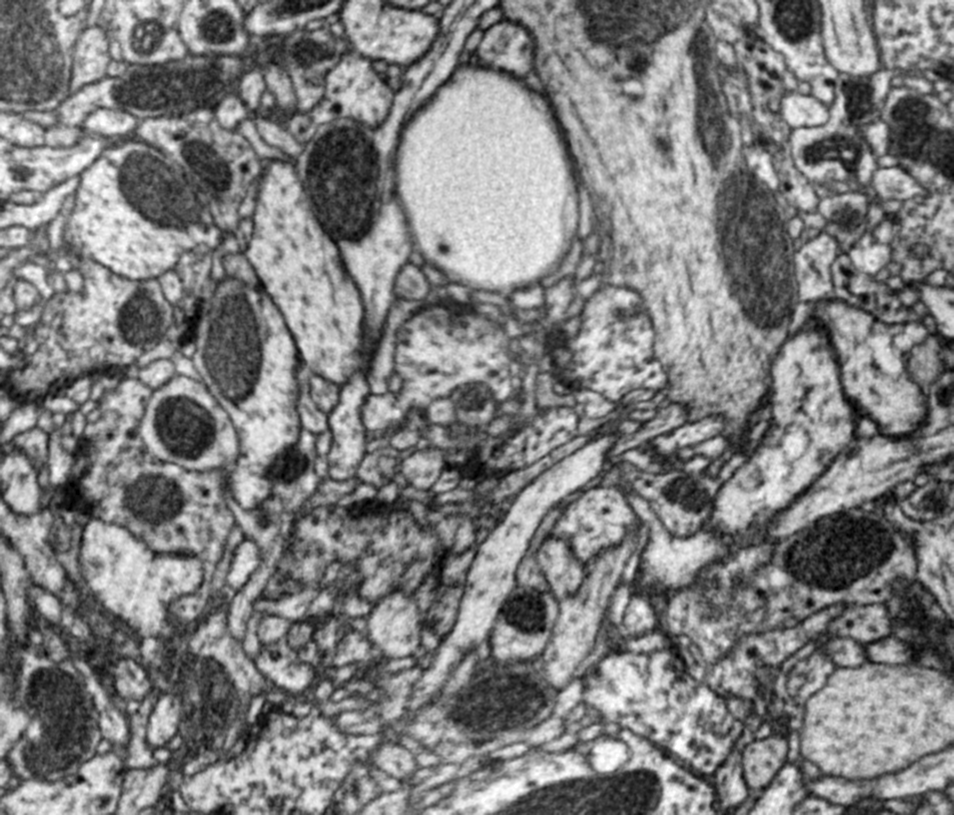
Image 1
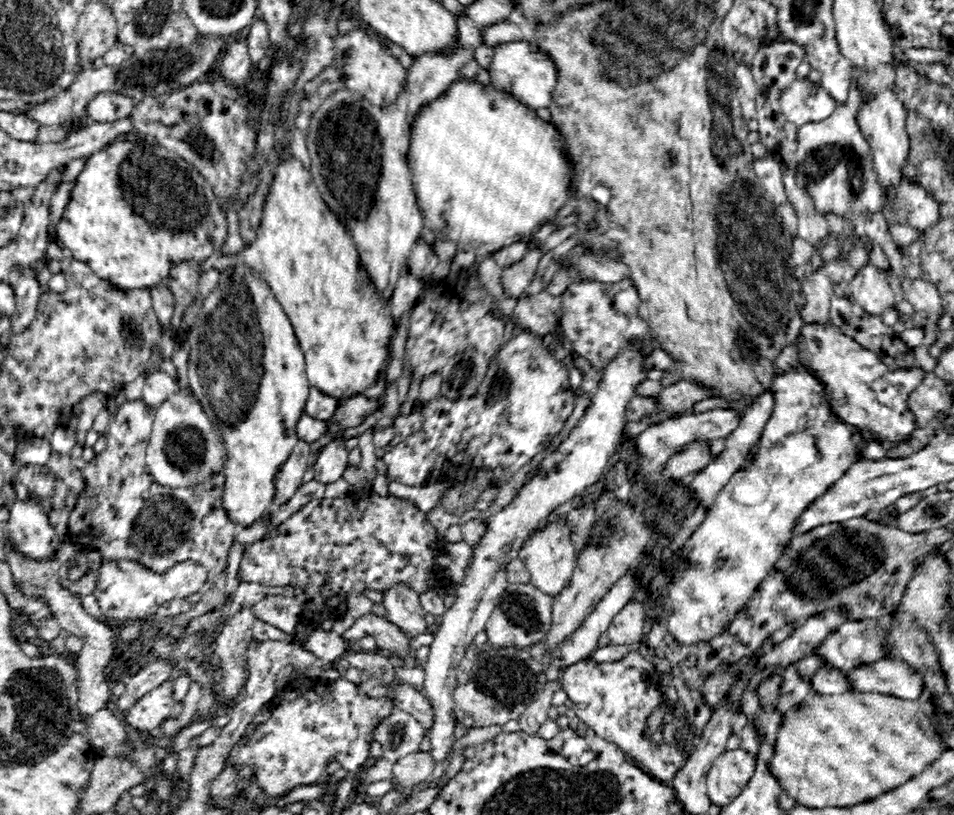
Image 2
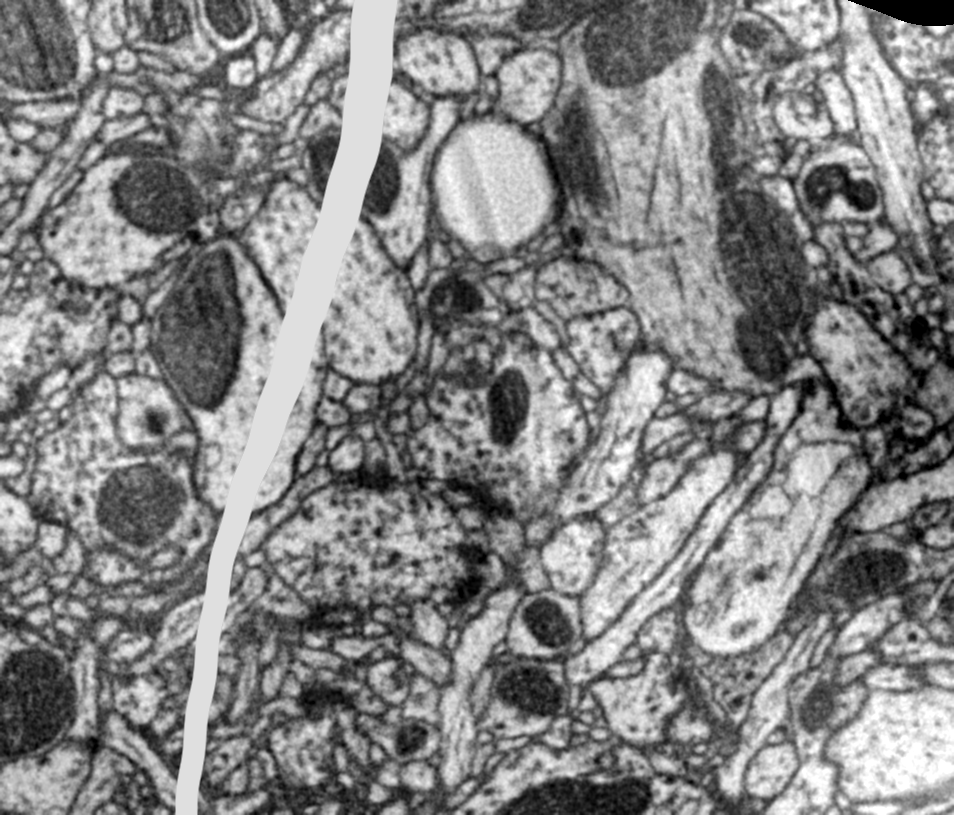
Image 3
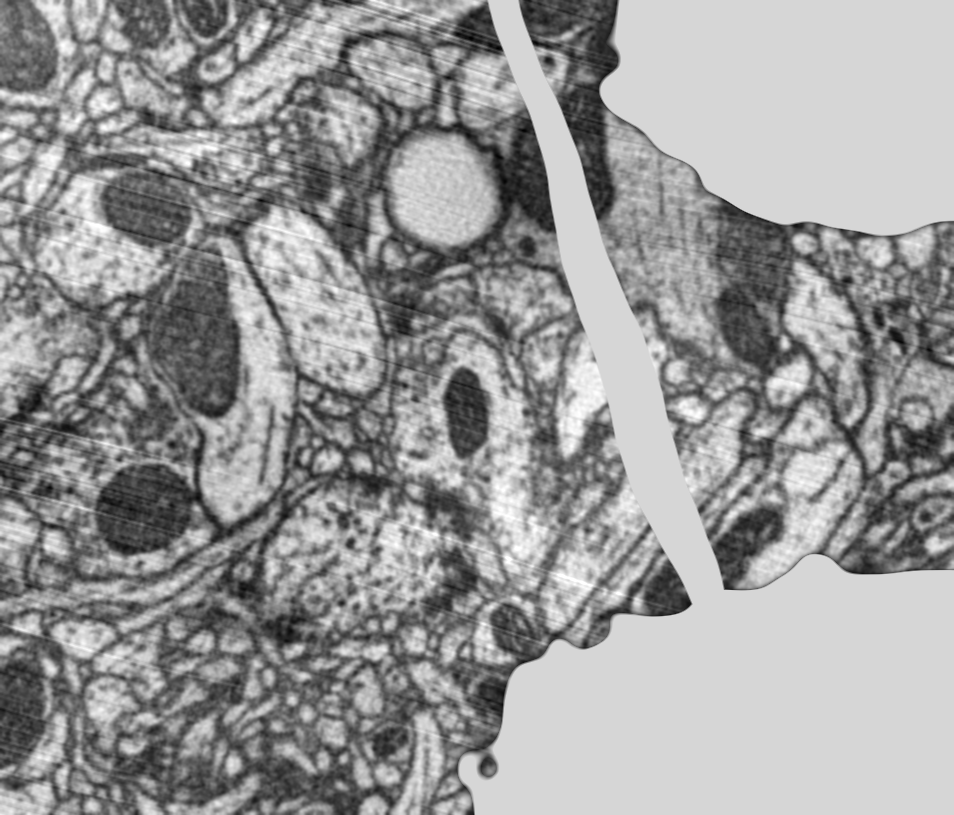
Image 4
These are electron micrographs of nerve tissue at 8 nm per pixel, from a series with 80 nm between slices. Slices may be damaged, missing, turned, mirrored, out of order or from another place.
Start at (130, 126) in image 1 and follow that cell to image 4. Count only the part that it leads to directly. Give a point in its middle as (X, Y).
(105, 100)

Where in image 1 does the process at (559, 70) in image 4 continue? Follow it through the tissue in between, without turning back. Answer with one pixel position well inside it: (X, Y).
(502, 44)

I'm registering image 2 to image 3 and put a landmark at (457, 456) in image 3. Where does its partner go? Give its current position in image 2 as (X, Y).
(435, 459)

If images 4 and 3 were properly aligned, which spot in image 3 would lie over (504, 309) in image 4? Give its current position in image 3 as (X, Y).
(556, 299)

